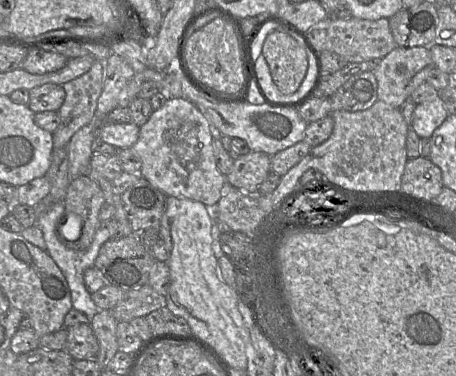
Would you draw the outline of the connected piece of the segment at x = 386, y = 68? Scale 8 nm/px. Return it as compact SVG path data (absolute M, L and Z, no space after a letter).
M395 47L374 71L378 100L399 108L435 68L429 47Z

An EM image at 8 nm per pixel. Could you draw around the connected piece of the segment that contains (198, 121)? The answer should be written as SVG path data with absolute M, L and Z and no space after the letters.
M169 97L164 105L157 110L153 110L149 119L142 126L140 126L138 140L132 146L132 148L141 159L142 166L140 169L140 175L145 178L150 184L164 193L167 197L186 198L201 202L210 209L214 208L226 189L226 177L218 170L215 163L213 140L216 135L217 134L213 130L209 121L203 116L203 114L197 109L194 104L182 98Z

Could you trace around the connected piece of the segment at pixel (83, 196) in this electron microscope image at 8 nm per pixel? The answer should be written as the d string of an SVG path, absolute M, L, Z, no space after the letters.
M88 175L70 180L64 198L66 222L70 222L70 214L75 213L82 218L82 230L75 241L61 236L61 241L67 247L85 250L90 246L96 231L103 225L99 220L99 211L104 202L101 188Z

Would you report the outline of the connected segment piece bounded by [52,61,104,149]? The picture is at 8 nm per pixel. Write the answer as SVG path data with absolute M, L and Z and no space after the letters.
M95 61L87 72L61 85L65 99L57 111L58 127L52 133L54 149L66 147L75 132L92 120L103 81L104 63Z

